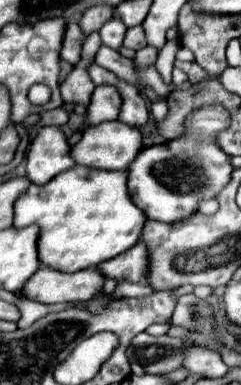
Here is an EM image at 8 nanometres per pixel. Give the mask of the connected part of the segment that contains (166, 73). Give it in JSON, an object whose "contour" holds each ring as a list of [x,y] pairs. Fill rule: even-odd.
{"contour":[[[168,40],[158,54],[156,70],[160,72],[160,76],[166,84],[172,84],[172,68],[174,68],[174,58],[176,58],[178,50],[180,50],[180,42],[178,40]]]}

